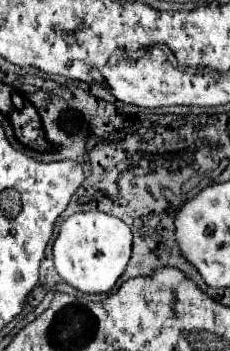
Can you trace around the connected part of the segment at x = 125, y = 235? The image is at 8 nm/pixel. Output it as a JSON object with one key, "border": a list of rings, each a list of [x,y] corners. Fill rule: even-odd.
{"border":[[[79,212],[69,216],[53,242],[53,260],[59,276],[85,294],[111,292],[131,258],[131,228],[105,212]]]}

